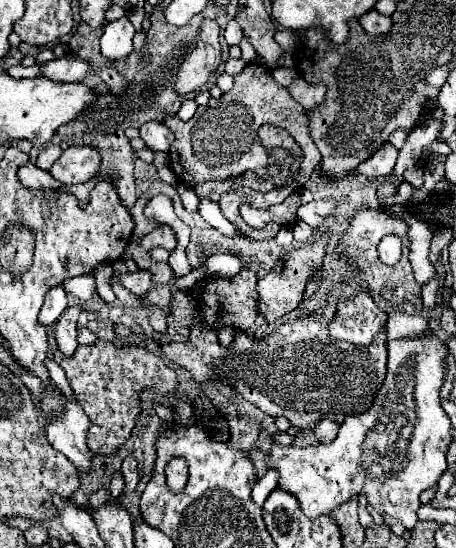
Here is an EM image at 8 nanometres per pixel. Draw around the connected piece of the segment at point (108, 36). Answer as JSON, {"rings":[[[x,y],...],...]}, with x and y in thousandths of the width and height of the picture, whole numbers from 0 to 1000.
{"rings":[[[281,31],[237,38],[228,46],[224,64],[224,100],[232,108],[268,108],[289,97],[289,71],[294,71],[294,46],[281,38]]]}

